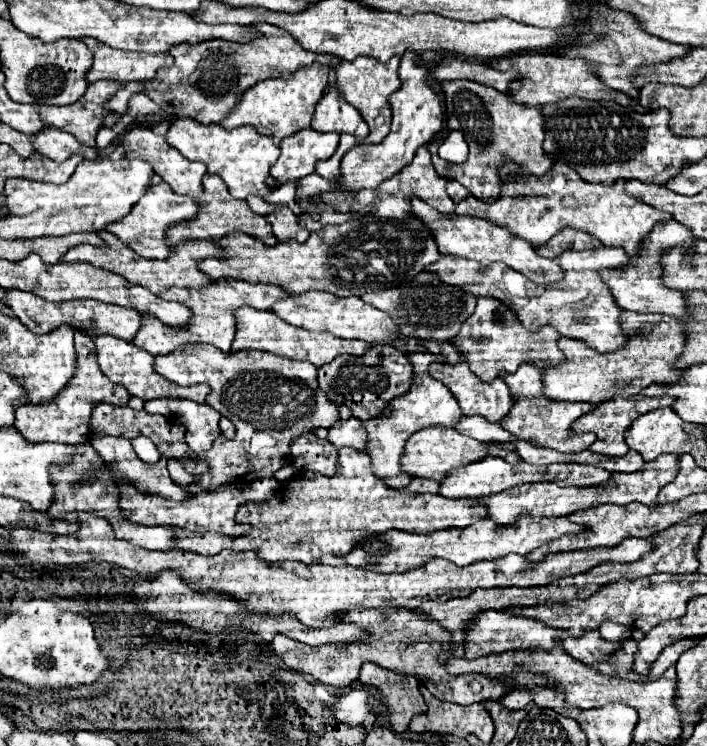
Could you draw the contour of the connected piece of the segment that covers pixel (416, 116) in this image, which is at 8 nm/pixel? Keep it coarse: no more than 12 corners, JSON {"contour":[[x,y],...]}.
{"contour":[[405,52],[391,132],[341,158],[339,192],[379,186],[443,124],[429,70]]}

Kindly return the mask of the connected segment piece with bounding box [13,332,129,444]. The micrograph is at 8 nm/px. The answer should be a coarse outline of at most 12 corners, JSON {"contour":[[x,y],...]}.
{"contour":[[75,332],[77,370],[45,404],[23,404],[15,430],[31,444],[77,444],[93,404],[127,406]]}

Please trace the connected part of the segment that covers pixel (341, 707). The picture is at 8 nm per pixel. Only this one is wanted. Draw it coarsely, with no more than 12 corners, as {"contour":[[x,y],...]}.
{"contour":[[365,688],[339,696],[335,722],[359,726],[371,714]]}

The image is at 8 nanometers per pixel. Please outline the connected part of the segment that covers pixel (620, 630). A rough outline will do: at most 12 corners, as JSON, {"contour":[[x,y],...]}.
{"contour":[[605,622],[599,634],[609,642],[627,640],[631,628]]}

